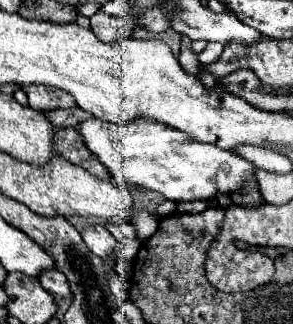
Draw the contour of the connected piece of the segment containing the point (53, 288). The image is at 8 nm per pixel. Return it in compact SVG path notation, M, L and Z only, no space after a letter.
M45 270L45 272L41 274L39 282L41 282L41 286L43 286L49 294L55 294L55 296L61 296L61 298L65 298L65 296L71 294L71 288L69 288L69 284L67 284L65 274L59 272L59 270L51 270L51 272Z

